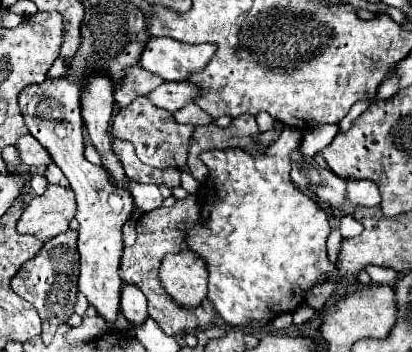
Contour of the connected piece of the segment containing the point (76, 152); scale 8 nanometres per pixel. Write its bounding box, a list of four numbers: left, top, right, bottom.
[20,78,132,328]

